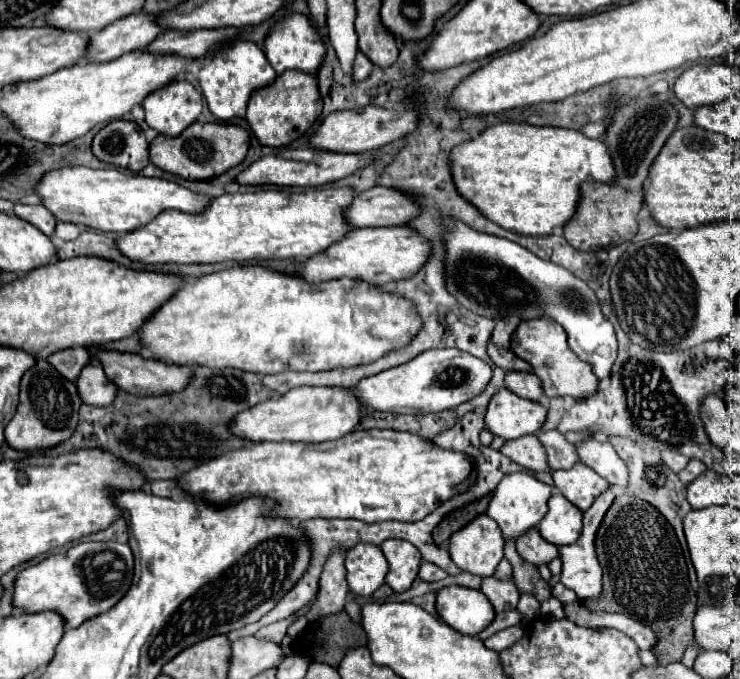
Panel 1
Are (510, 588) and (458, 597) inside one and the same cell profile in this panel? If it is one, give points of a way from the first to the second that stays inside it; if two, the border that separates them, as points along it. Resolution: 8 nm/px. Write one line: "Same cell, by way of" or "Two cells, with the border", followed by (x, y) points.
Two cells, with the border (480, 589), (485, 594), (485, 599), (488, 599), (489, 603), (492, 604), (493, 611), (497, 613)

